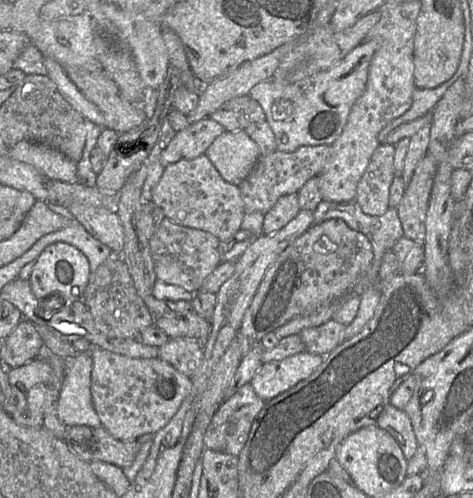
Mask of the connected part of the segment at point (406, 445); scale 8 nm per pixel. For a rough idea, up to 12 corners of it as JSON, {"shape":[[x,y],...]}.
{"shape":[[389,403],[375,423],[397,441],[407,460],[418,443],[411,421]]}

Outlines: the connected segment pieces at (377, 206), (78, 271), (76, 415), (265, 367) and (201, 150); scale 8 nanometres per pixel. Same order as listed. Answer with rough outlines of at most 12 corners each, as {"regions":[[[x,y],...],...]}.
{"regions":[[[380,144],[355,201],[367,215],[390,208],[394,145]],[[55,243],[36,260],[29,283],[38,300],[85,303],[87,257]],[[93,359],[67,361],[57,411],[65,426],[100,428],[91,395]],[[307,351],[262,364],[250,381],[268,402],[309,377]],[[210,117],[175,133],[166,167],[205,154],[224,127]]]}

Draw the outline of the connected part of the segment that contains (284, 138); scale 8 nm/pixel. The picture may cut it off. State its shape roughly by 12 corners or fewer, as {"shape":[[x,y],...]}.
{"shape":[[378,40],[289,85],[263,81],[277,151],[332,145]]}

